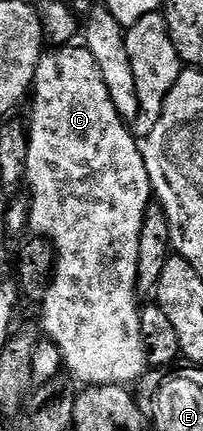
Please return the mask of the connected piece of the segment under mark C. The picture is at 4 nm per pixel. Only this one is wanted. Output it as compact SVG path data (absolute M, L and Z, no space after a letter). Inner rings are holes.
M70 43L64 47L53 47L48 51L42 52L41 58L38 60L38 65L36 71L34 71L34 79L31 88L31 99L33 97L33 110L30 111L29 117L27 116L27 132L29 134L29 142L27 143L27 163L25 164L25 179L24 184L29 185L29 199L27 198L27 206L28 206L28 224L27 229L30 234L36 235L38 238L45 238L49 242L49 244L53 247L53 252L56 254L56 260L53 262L53 272L52 272L52 280L49 283L49 289L46 291L45 298L41 300L39 304L39 311L41 311L41 319L39 318L40 328L43 330L44 336L48 338L50 342L53 342L55 347L61 353L61 360L63 362L64 368L66 370L70 369L72 376L76 378L78 381L81 380L80 383L82 386L88 387L90 385L123 385L128 386L130 384L129 381L133 381L133 383L140 382L141 377L147 371L147 360L146 360L146 352L144 349L143 343L143 335L140 334L140 317L141 317L141 309L139 308L139 300L136 293L136 275L139 269L139 235L140 231L143 228L143 223L145 219L145 213L149 209L151 204L151 198L153 197L153 188L149 185L149 176L147 175L147 167L145 166L142 150L137 147L138 138L134 136L134 134L129 131L126 127L126 122L122 120L119 112L116 111L116 107L114 103L111 101L111 95L108 94L107 85L105 85L103 81L102 75L100 75L99 67L96 65L95 59L92 58L91 51L89 51L86 47L79 47L76 49L76 44Z

